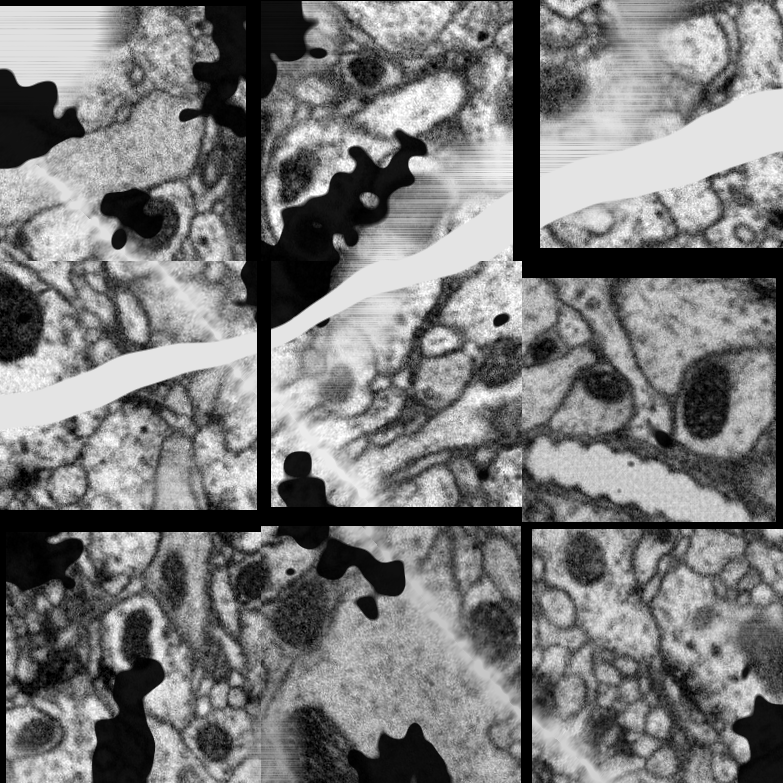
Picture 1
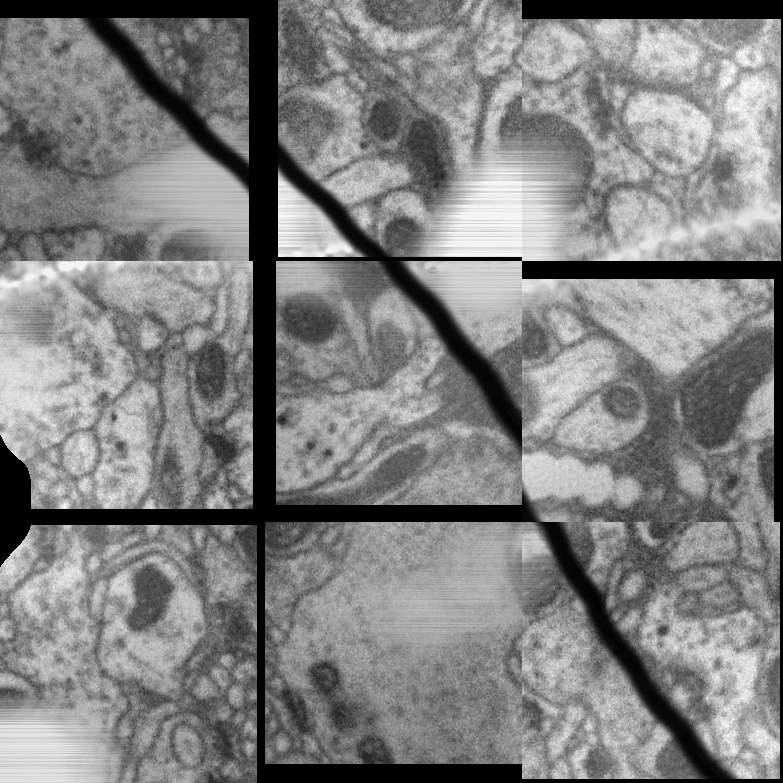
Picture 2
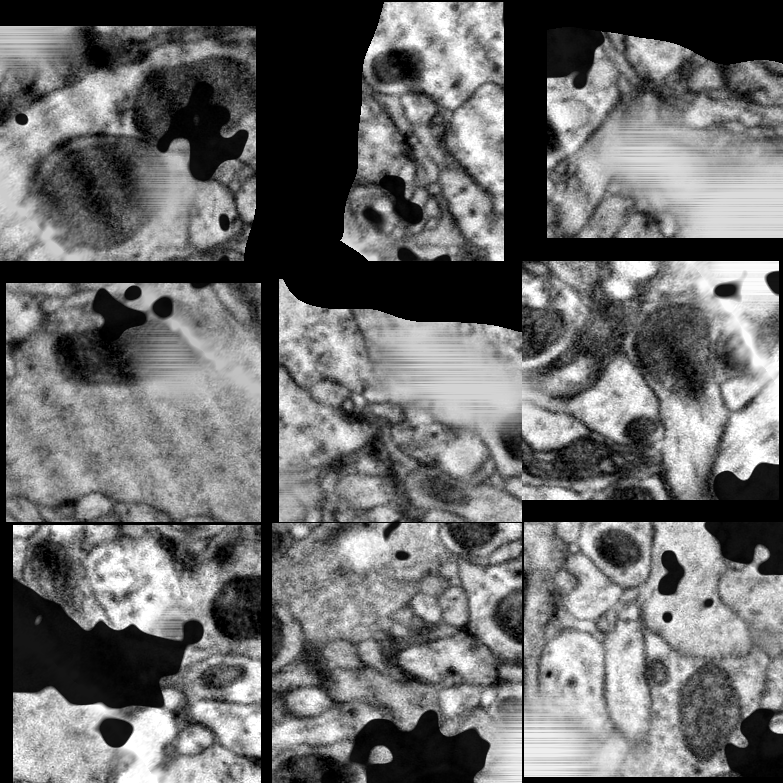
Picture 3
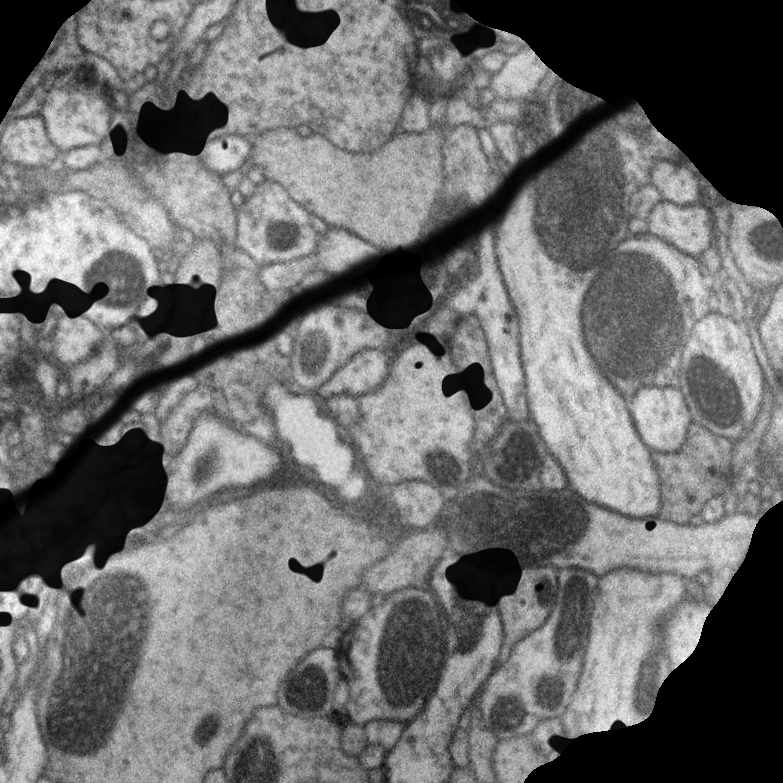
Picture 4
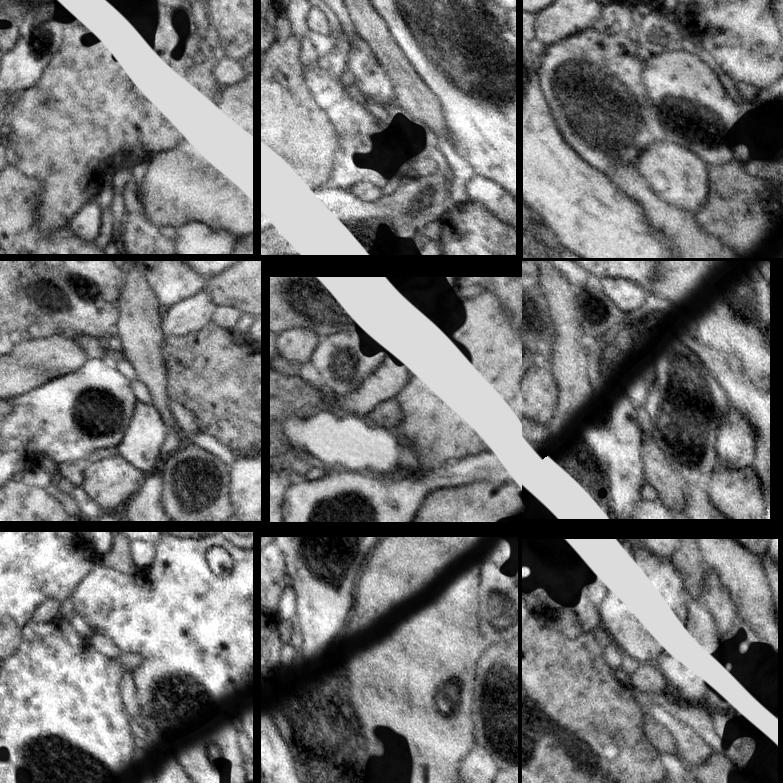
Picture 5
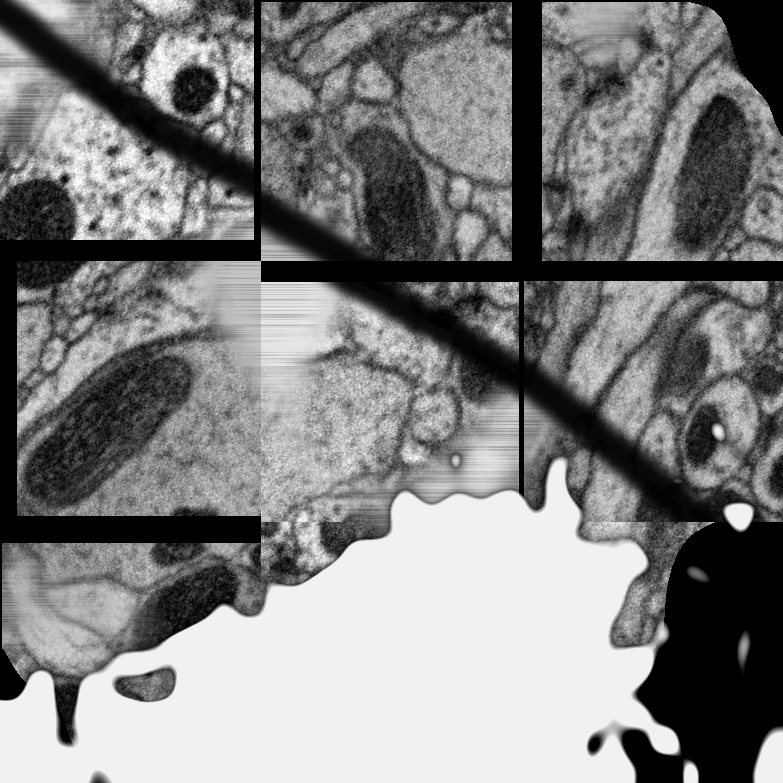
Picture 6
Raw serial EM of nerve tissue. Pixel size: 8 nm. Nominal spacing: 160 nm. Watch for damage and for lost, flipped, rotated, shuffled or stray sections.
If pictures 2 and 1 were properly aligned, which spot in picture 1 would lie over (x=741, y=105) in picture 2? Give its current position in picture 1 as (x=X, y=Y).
(x=755, y=23)

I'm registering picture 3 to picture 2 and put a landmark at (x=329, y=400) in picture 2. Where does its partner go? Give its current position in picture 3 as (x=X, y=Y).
(x=167, y=605)

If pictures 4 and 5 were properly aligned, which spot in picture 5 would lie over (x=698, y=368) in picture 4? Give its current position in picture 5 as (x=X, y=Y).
(x=675, y=117)

